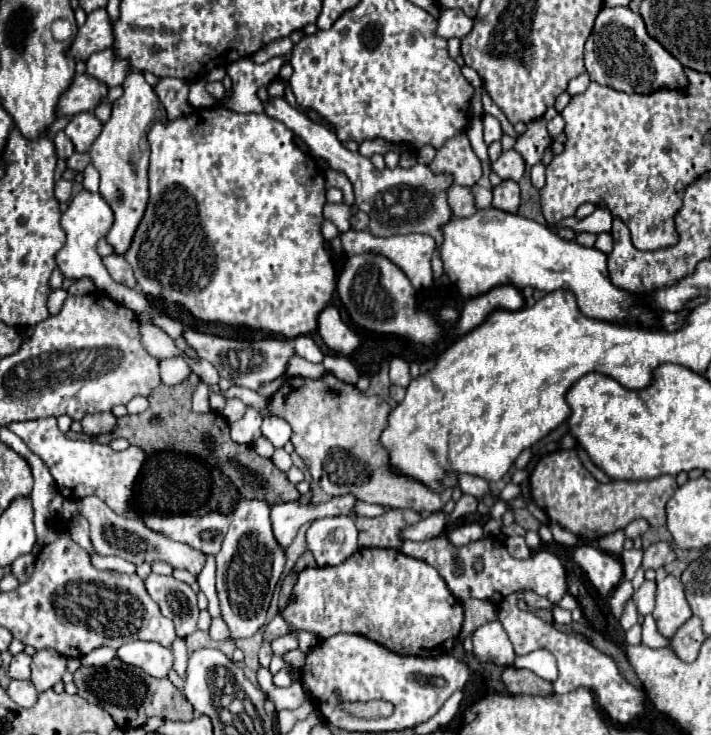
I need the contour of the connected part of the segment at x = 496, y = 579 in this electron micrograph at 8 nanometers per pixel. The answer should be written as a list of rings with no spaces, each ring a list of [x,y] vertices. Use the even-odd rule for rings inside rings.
[[[446,535],[428,539],[428,541],[404,541],[402,553],[432,565],[444,577],[448,589],[452,591],[452,595],[458,601],[490,599],[496,591],[506,597],[518,589],[532,589],[538,595],[550,599],[552,603],[558,603],[562,599],[562,595],[566,593],[566,573],[556,555],[552,555],[548,551],[536,551],[534,557],[520,561],[520,559],[514,559],[506,551],[506,547],[500,539],[494,539],[494,537],[480,539],[480,541],[472,543],[472,547],[470,545],[456,547],[446,539]],[[478,559],[482,559],[482,575],[476,575],[476,571],[474,571],[474,563]]]

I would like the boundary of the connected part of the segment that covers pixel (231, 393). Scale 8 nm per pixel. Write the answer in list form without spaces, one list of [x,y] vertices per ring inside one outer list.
[[[228,389],[226,393],[224,393],[226,397],[238,397],[238,399],[242,399],[246,405],[250,405],[250,407],[254,407],[254,409],[260,409],[260,407],[264,407],[264,403],[268,401],[266,397],[260,397],[258,393],[254,393],[254,391],[250,391],[250,389]]]

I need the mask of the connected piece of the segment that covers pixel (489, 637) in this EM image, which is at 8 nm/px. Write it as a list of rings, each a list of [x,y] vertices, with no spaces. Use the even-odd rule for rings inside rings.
[[[498,621],[478,627],[472,635],[472,643],[478,661],[494,663],[494,665],[510,665],[516,659],[508,635]]]

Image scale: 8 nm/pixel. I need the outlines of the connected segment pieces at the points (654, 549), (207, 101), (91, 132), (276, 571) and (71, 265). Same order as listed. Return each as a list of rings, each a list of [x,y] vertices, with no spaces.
[[[654,543],[644,551],[644,559],[642,559],[642,569],[660,569],[666,563],[672,563],[676,559],[670,543]]]
[[[196,81],[190,85],[190,95],[188,95],[188,101],[194,109],[206,109],[206,107],[212,107],[216,103],[216,99],[212,99],[204,87],[204,81]]]
[[[78,113],[72,117],[64,133],[72,139],[76,151],[88,151],[94,139],[100,135],[102,123],[94,117],[94,113]]]
[[[242,497],[234,507],[230,529],[216,555],[216,593],[232,639],[252,637],[266,623],[266,611],[284,565],[284,547],[272,533],[270,503],[264,499]]]
[[[82,189],[82,191],[70,201],[66,213],[64,213],[62,219],[60,219],[60,225],[62,225],[64,233],[66,233],[66,243],[64,243],[64,247],[56,253],[56,263],[58,263],[60,271],[62,271],[64,277],[68,277],[68,279],[82,279],[82,277],[94,279],[96,287],[98,287],[104,295],[108,295],[112,301],[116,301],[116,303],[120,303],[120,305],[132,309],[136,315],[150,315],[152,321],[154,321],[158,327],[162,327],[162,329],[176,341],[176,345],[178,345],[180,349],[184,349],[184,351],[196,355],[196,353],[184,343],[184,339],[182,339],[182,331],[184,331],[182,323],[170,319],[168,315],[164,315],[164,313],[160,313],[156,307],[152,307],[144,293],[138,293],[136,289],[124,287],[124,285],[116,283],[116,281],[108,275],[108,271],[106,271],[106,267],[104,267],[104,263],[102,263],[102,257],[100,257],[98,251],[96,251],[96,243],[98,243],[100,237],[104,237],[104,235],[108,233],[108,229],[112,227],[112,223],[114,223],[114,213],[112,213],[110,205],[104,201],[104,197],[102,197],[100,193],[92,193],[92,191]]]

